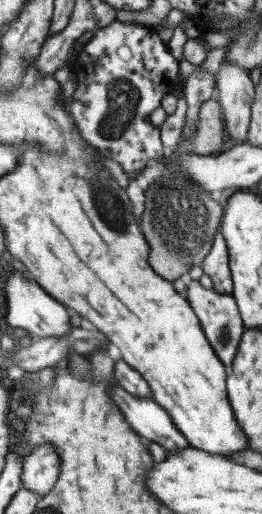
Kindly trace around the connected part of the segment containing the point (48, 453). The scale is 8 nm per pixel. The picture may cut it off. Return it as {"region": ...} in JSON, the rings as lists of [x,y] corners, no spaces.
{"region":[[[44,443],[25,457],[23,482],[40,495],[48,495],[57,485],[61,474],[62,460],[52,443]]]}

